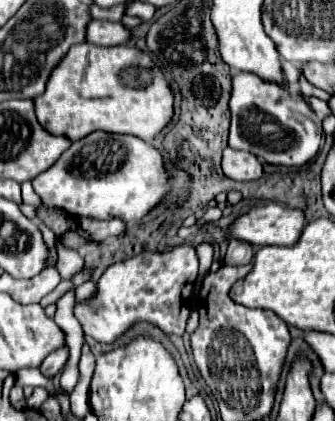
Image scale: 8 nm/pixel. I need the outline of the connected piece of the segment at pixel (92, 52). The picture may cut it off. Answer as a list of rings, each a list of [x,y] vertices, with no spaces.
[[[72,45],[52,69],[46,91],[34,99],[38,123],[52,135],[82,139],[92,131],[126,133],[150,143],[172,117],[172,91],[150,55],[130,45]]]

